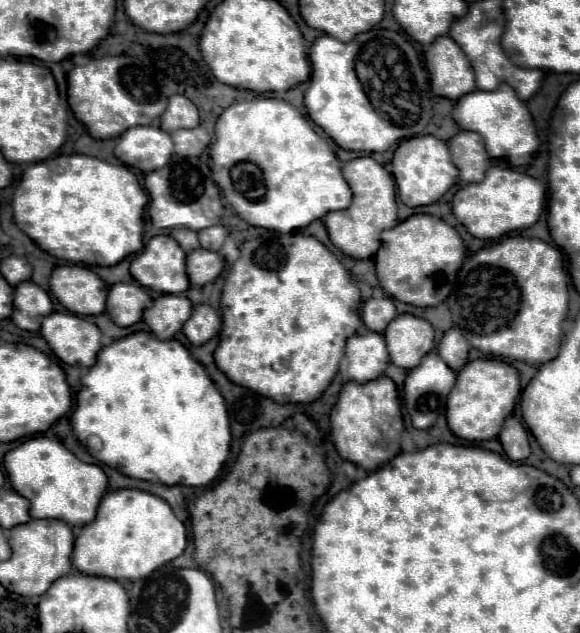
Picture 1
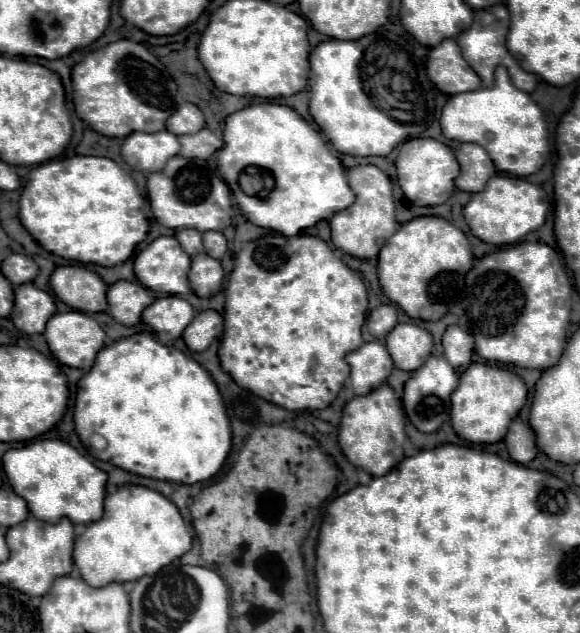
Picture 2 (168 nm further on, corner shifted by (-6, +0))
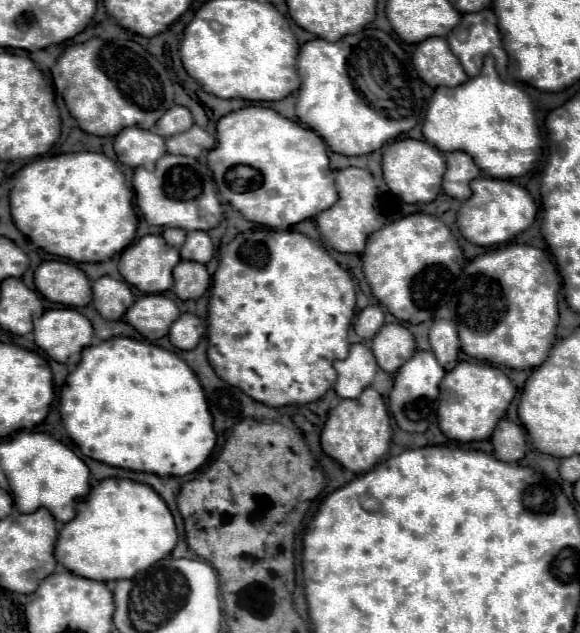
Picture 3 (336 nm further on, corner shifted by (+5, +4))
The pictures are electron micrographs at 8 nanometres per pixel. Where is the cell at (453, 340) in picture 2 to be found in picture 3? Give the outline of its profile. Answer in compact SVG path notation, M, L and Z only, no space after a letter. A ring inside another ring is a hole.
M438 319L430 327L430 345L432 351L438 359L438 363L450 371L458 363L458 351L460 351L460 341L456 333L456 325L448 319Z

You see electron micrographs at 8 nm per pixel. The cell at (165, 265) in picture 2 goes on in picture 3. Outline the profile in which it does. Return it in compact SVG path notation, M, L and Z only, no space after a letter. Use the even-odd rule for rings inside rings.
M144 235L132 243L120 257L120 275L142 293L162 293L174 285L172 269L180 261L178 249L172 249L160 235Z

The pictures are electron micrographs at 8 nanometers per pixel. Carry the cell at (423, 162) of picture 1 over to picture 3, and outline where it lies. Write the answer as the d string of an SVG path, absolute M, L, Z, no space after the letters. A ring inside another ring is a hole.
M398 139L386 145L384 159L382 159L382 173L388 189L400 197L404 203L430 203L438 197L442 177L446 171L444 155L426 141L416 139Z

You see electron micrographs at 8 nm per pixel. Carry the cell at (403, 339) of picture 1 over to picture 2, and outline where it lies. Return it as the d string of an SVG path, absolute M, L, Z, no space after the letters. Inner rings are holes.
M399 323L387 335L387 349L397 369L415 371L431 355L433 337L417 323Z

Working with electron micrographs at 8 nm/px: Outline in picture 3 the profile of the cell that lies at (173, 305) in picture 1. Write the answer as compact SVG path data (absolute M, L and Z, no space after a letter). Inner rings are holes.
M142 295L128 309L124 321L148 341L158 341L170 331L170 325L178 319L178 315L180 311L172 299L164 295Z

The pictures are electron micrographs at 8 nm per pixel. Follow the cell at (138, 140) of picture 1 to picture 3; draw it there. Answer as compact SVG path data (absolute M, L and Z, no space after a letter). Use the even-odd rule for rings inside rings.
M128 127L116 135L114 151L118 161L128 167L152 169L152 165L166 153L166 145L164 139L152 131Z

